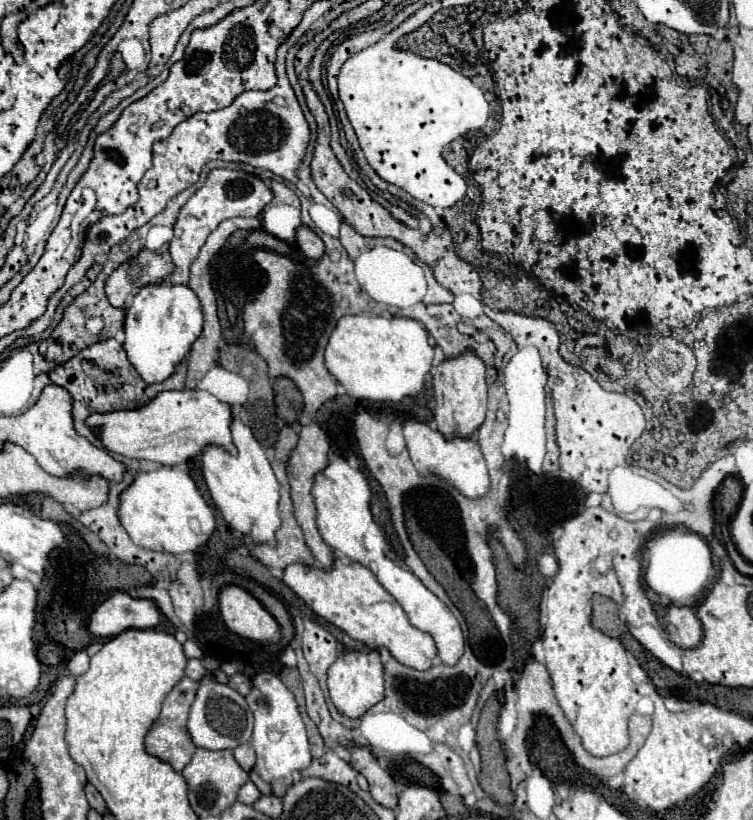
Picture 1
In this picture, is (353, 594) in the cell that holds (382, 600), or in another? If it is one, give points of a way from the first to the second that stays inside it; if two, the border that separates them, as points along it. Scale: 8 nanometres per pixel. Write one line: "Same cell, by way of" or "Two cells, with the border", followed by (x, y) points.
Same cell, by way of (368, 597)

